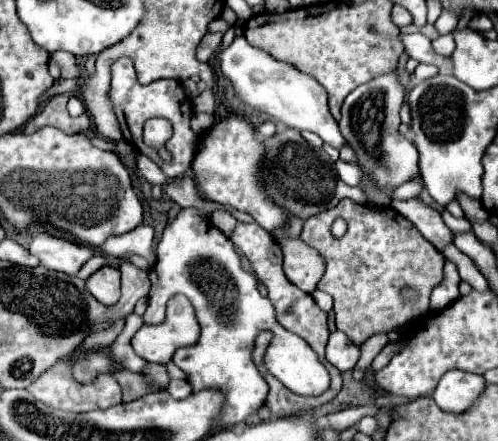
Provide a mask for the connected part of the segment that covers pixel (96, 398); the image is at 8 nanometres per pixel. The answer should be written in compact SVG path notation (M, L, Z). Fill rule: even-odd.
M73 355L63 357L51 369L47 369L45 373L41 373L29 385L29 393L35 399L39 399L45 405L49 405L49 407L63 409L63 411L73 411L73 413L85 413L85 411L93 411L93 409L105 409L105 407L121 403L121 387L119 387L119 383L111 383L111 375L101 373L101 375L97 375L97 379L93 383L83 385L83 383L75 381L73 375L71 375L71 359L73 359Z

